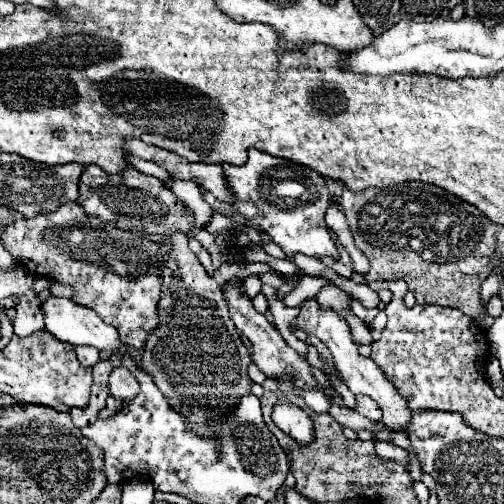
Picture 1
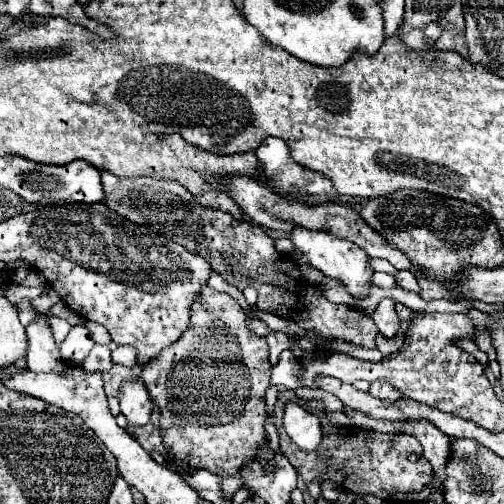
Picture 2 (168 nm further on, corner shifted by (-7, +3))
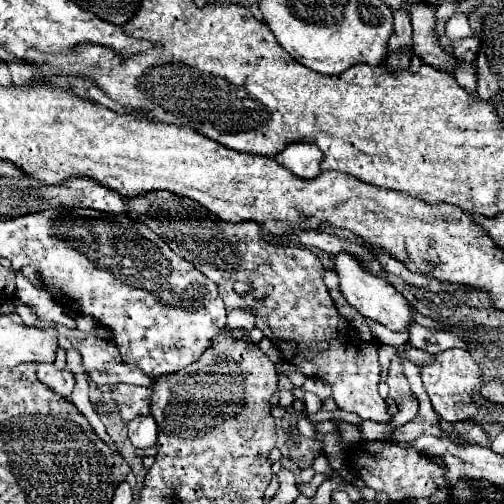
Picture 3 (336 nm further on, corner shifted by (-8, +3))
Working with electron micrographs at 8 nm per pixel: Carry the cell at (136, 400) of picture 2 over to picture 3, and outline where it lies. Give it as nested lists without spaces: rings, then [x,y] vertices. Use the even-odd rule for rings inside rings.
[[[136,416],[128,422],[128,438],[136,448],[150,448],[156,444],[158,426],[152,416]]]

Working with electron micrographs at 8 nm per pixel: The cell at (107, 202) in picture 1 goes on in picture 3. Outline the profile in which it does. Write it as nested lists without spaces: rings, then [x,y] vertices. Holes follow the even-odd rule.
[[[144,192],[144,196],[132,196],[132,200],[124,200],[128,206],[128,216],[134,220],[144,220],[150,224],[150,230],[158,234],[178,256],[192,262],[200,272],[204,272],[214,284],[218,284],[218,292],[226,304],[226,310],[234,308],[250,308],[258,316],[256,328],[270,338],[278,350],[284,354],[284,360],[298,366],[300,372],[312,378],[320,378],[332,386],[332,398],[336,400],[340,410],[356,412],[364,420],[386,422],[388,404],[378,394],[380,382],[380,362],[378,362],[378,344],[374,340],[366,342],[358,336],[358,330],[344,318],[334,306],[323,281],[324,266],[318,256],[302,246],[284,246],[264,238],[256,222],[226,222],[216,218],[204,206],[194,200],[170,194],[170,192]],[[234,282],[252,282],[252,290],[244,296],[238,296],[234,290]]]

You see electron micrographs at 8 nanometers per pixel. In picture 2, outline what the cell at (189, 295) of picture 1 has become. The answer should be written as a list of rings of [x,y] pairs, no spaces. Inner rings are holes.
[[[207,286],[199,300],[195,300],[195,308],[191,308],[191,328],[185,332],[183,340],[171,344],[171,348],[165,348],[159,360],[145,364],[141,374],[151,400],[161,412],[159,428],[163,434],[167,466],[183,466],[183,470],[205,468],[221,476],[221,492],[231,498],[243,484],[239,474],[241,468],[269,442],[265,432],[265,390],[271,386],[269,350],[265,338],[259,338],[247,330],[245,320],[245,310],[229,294]]]

